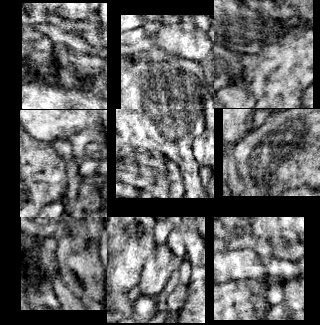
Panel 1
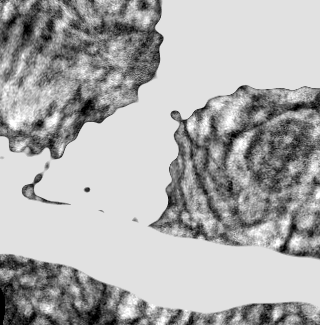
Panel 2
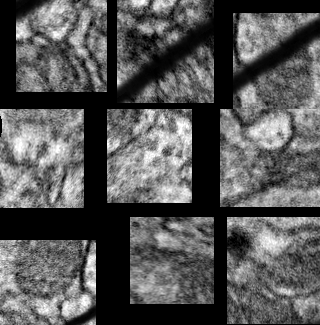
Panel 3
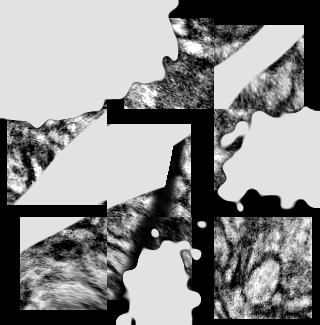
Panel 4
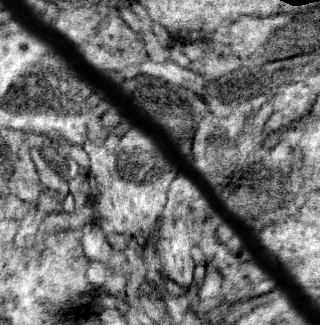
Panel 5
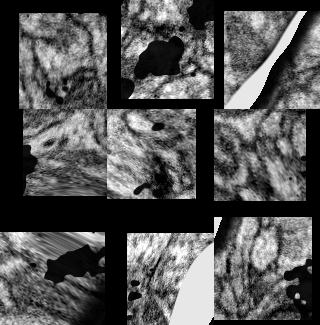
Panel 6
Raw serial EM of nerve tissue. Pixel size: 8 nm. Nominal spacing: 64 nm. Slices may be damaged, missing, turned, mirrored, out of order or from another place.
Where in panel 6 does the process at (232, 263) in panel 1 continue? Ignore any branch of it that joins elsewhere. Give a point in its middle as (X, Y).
(267, 244)

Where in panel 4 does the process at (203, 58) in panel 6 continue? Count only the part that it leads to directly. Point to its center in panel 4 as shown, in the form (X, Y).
(178, 214)

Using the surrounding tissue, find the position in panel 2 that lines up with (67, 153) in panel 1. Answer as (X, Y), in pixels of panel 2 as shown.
(43, 140)

